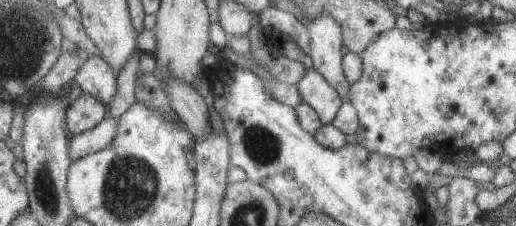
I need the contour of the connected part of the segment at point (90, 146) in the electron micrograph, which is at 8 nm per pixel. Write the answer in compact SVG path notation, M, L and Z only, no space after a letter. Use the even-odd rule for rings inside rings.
M109 115L107 120L104 120L104 123L97 128L83 134L73 135L72 144L70 144L72 160L81 160L112 146L118 136L118 130L120 130L120 118L112 118Z

